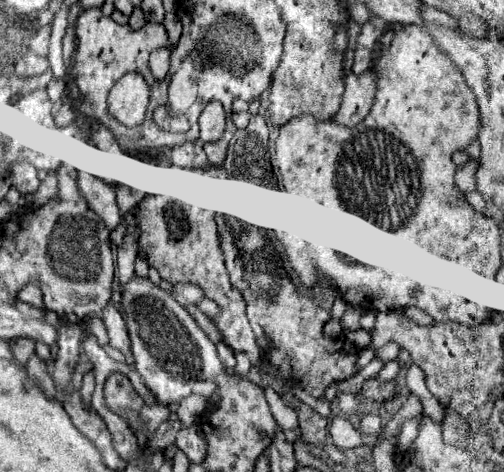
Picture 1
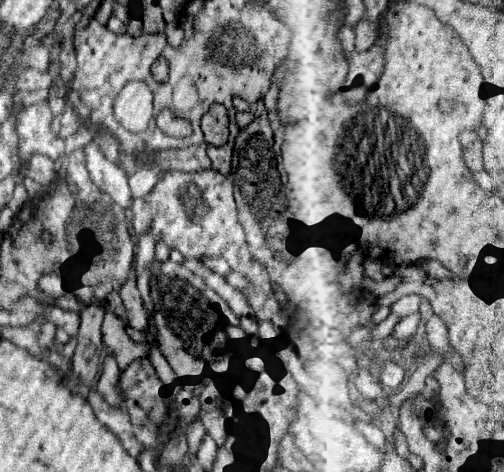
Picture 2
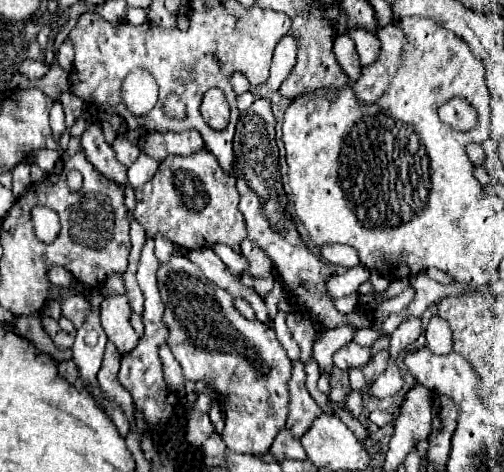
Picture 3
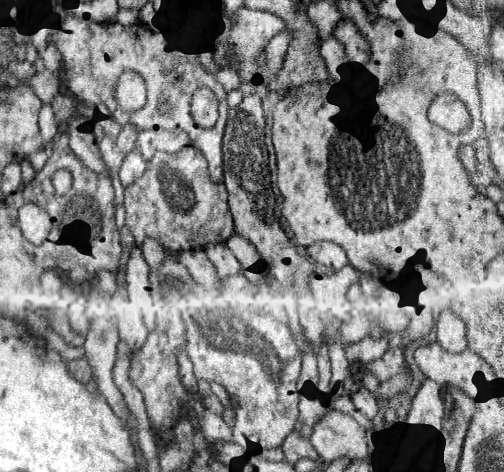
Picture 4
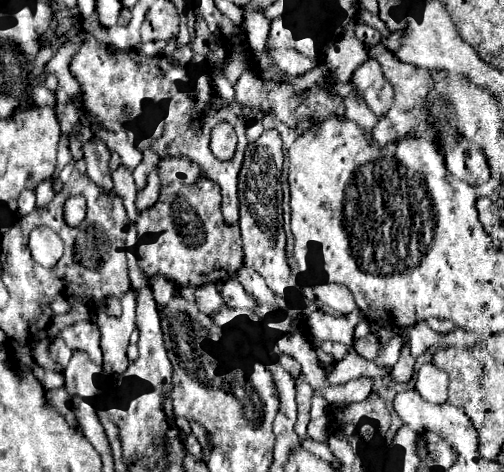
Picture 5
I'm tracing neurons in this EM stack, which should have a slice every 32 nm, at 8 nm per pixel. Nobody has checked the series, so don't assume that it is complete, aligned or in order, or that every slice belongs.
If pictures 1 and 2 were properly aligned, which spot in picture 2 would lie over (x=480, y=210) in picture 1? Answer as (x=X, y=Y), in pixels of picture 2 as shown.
(x=485, y=188)

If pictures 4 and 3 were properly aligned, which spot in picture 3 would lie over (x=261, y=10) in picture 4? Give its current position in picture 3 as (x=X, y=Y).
(x=272, y=9)

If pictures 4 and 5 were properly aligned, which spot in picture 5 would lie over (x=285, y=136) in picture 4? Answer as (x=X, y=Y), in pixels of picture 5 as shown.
(x=300, y=177)

